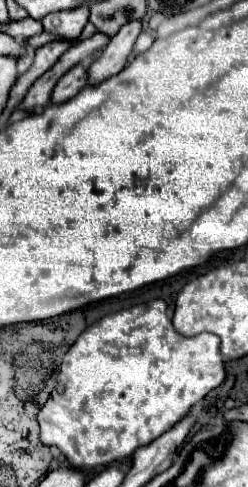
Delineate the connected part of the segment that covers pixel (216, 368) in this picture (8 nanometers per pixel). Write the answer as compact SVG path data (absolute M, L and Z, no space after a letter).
M151 300L147 304L103 316L95 324L87 326L63 356L57 386L37 416L41 442L57 446L75 468L89 470L97 464L109 466L131 456L137 448L147 446L165 434L165 430L171 430L197 402L217 388L223 378L225 368L219 352L219 338L209 332L201 332L191 338L177 334L163 300Z

